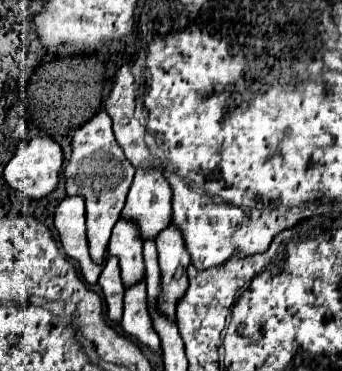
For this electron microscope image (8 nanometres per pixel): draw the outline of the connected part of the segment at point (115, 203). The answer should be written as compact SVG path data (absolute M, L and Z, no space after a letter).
M106 111L94 115L88 123L84 123L72 139L72 157L64 167L66 177L66 193L68 195L82 195L86 199L86 227L88 227L88 243L90 243L90 257L94 263L104 259L104 249L108 245L110 233L114 223L120 217L124 207L128 189L134 179L134 165L126 161L120 145L112 133L112 121Z

